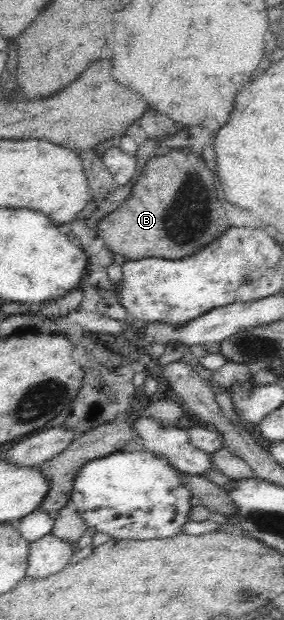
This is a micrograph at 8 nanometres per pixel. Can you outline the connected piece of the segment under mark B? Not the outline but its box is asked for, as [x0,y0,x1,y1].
[96,148,228,260]

